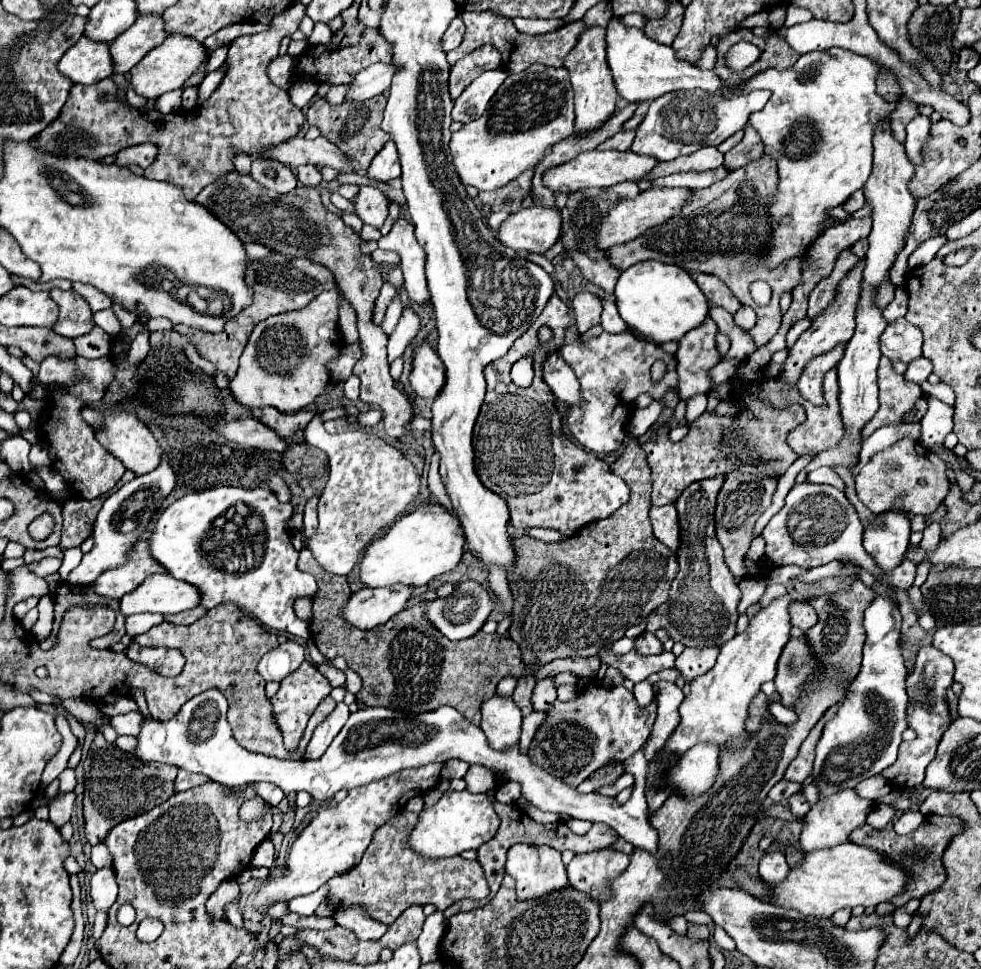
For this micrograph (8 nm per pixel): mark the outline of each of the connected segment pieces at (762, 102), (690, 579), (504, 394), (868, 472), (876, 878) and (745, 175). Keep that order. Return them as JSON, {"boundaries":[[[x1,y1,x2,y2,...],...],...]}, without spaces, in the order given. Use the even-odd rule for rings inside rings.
{"boundaries":[[[678,90,674,94,664,94,650,104,644,122,636,130,636,138,630,146,632,152,652,156,658,162,676,160,678,154,686,156,702,146,718,146,734,132,742,130,752,112,766,106,770,90,754,90,748,94,706,94,704,90]],[[724,476,694,482,674,504,680,520,680,548,676,554,680,570,672,582,668,602,652,610,646,624,646,632,666,628,674,642,690,648,722,646,736,636,736,608,742,592,724,562,724,552,714,532,714,508,722,480]],[[552,296,548,306,544,308,544,312,534,322,534,326,530,326,530,330,526,330,526,334,522,334,520,338,514,340,514,346,510,346,506,356,498,358,486,366,486,372,484,372,486,402,482,404,480,416,474,426,476,474,488,490,492,490,494,494,498,494,500,498,506,500,506,504,510,508,510,524,516,528,526,528,526,530,534,528,534,526,552,528,564,536,572,536,582,526,610,516,622,504,626,504,630,498,630,488,626,486,626,482,620,476,612,474,604,460,596,458,592,452,586,452,584,448,576,446,574,442,570,442,564,436,562,416,558,414,558,410,554,406,554,396,542,378,542,360,548,356,548,352,558,350,564,344,564,330,566,330,568,322,570,322,568,306,558,296],[542,326,548,326,554,334,554,338,544,344,538,342,538,330],[524,356,532,356,532,364,534,364,534,380,528,388,520,388,510,380,510,368,514,366,514,362,518,362]],[[909,438,899,440,887,449,870,458,870,462,856,476,856,492,860,502,872,514,880,514,892,504,896,504,908,510,910,514,930,516,948,494,950,482,944,462,936,454,930,454,928,450,920,448,918,442,915,443]],[[844,842,842,846,834,846,830,850,812,850,806,852,800,866,790,868,790,874,786,880,778,884,764,882,768,892,766,892,766,902,790,908,790,910,800,910,800,914,806,916,826,916,830,918,836,910,840,908,854,908,854,906,876,906,880,902,888,902,892,896,900,894,904,884,908,882,908,876,904,870,898,870,898,866,890,864,882,854,874,854,874,850,866,846,858,846,852,842]],[[764,154,762,158,748,162,738,170,730,170,724,180,714,182,708,188,692,190,692,196,686,200,680,214,656,228,650,228,646,234,628,244,608,248,606,258,620,272,642,260,660,260,664,264,682,266,688,272,718,276,740,300,740,304,754,308,758,320,756,326,748,330,748,336,754,340,754,344,766,344,780,326,780,294,790,292,800,282,802,268,802,258,784,262,774,270,768,270,762,264,762,246,770,238,768,200,776,192,776,184,776,162,774,158],[756,280,764,280,772,288,768,306,758,306,750,296,750,284]]]}

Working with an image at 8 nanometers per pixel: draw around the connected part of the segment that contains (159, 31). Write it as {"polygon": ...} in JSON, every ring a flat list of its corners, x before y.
{"polygon":[[138,16,134,24,110,44,114,74,128,74,152,48,164,42,164,20,160,16]]}

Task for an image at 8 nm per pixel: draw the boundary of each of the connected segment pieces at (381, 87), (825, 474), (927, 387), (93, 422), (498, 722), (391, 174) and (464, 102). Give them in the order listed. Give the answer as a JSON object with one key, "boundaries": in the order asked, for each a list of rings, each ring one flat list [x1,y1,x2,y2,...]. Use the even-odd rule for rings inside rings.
{"boundaries":[[[374,64,374,66,362,68,350,82,346,100,364,102,368,98,382,94,390,86,394,72,396,72,396,68,392,64]],[[818,468,818,470,810,472,808,480,814,482,814,484,832,484,841,491,845,491,846,488,845,483,840,480,840,476,830,468]],[[924,381,920,386,925,394,934,396,947,405,954,407,955,394,949,385,945,384,944,382,931,385,928,383,928,381]],[[85,406,81,410,81,415,84,420,92,426,94,430,101,427,103,424,103,414,93,409,91,406]],[[494,694,480,706,482,728,490,746,496,750,507,750,520,740,522,712,514,706,510,696]],[[386,142,382,152,372,160,366,176,376,182,390,182,394,178,400,178,398,152,394,148,394,142]],[[496,68,496,70,488,70,484,74,480,74,456,100,454,100,454,108,452,108,452,120,454,122,462,122,468,124,472,120,476,120,484,110,486,104,490,102,490,98,496,94,498,86,506,80,508,72,504,68]]]}

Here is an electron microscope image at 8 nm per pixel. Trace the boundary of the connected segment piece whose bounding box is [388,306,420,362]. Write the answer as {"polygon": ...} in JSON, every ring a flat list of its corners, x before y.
{"polygon":[[406,306,402,310,402,316,400,316,394,332,388,336,388,360,390,362,404,354,406,346,416,338,418,330,420,330,420,318,416,316,416,312,410,306]]}

